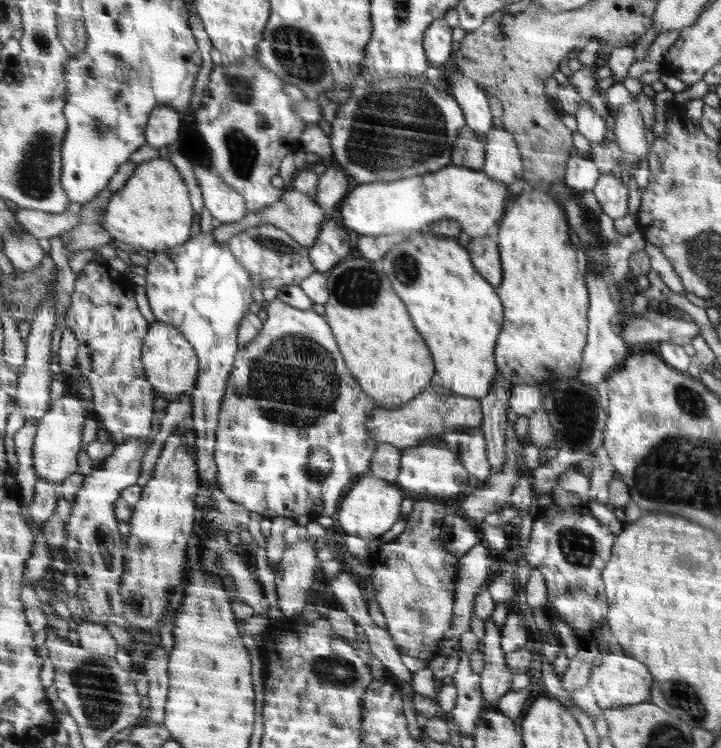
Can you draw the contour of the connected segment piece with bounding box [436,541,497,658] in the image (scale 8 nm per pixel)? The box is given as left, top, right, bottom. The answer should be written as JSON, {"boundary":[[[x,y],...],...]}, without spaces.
{"boundary":[[[481,541],[467,554],[459,557],[456,573],[453,577],[453,584],[456,586],[454,590],[456,590],[456,593],[454,596],[452,625],[450,625],[450,629],[446,630],[444,637],[438,642],[436,656],[442,656],[442,658],[444,658],[444,656],[449,656],[454,650],[454,647],[459,644],[460,636],[470,630],[470,619],[472,618],[475,597],[481,587],[486,586],[493,576],[496,563],[497,559],[490,556],[487,546]]]}

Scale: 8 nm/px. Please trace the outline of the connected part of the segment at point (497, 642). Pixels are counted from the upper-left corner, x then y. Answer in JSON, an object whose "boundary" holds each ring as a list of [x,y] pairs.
{"boundary":[[[492,617],[484,620],[484,632],[486,633],[484,634],[484,638],[480,641],[480,647],[484,654],[483,672],[479,675],[481,677],[480,689],[484,695],[484,709],[480,710],[480,715],[482,715],[484,711],[496,710],[502,695],[510,691],[513,679],[513,673],[506,665],[505,656],[507,653],[505,653],[501,647],[501,632],[496,629],[496,623],[492,620]]]}

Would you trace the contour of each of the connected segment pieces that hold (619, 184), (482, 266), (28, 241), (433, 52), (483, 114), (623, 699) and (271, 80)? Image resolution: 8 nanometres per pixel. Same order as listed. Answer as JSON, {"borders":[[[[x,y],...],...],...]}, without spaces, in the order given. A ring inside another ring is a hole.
{"borders":[[[[612,173],[601,174],[592,189],[596,201],[611,219],[619,219],[628,214],[628,184]]],[[[488,237],[471,238],[468,251],[475,269],[496,288],[503,281],[499,245]]],[[[26,231],[26,235],[8,233],[3,237],[3,250],[11,258],[15,268],[24,271],[39,269],[44,265],[46,250],[40,246],[40,239]]],[[[444,17],[436,20],[428,28],[423,38],[423,45],[426,47],[427,58],[432,67],[440,68],[450,56],[450,44],[452,44],[452,27]]],[[[459,72],[451,76],[448,85],[450,94],[463,109],[467,128],[484,139],[485,135],[493,128],[494,120],[484,90],[474,80]]],[[[608,652],[607,655],[601,656],[600,666],[593,668],[587,686],[592,689],[601,709],[615,709],[648,701],[654,684],[654,676],[645,663],[626,652]]],[[[260,64],[214,65],[200,108],[194,111],[200,143],[211,158],[212,170],[242,196],[248,211],[266,210],[272,202],[278,202],[283,197],[284,189],[271,186],[272,177],[278,175],[286,154],[303,148],[300,141],[307,126],[296,114],[295,102],[282,91],[284,84],[282,78]]]]}

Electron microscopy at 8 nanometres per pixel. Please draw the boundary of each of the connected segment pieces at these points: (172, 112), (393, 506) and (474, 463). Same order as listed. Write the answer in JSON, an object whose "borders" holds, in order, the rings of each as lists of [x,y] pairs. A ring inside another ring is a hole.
{"borders":[[[[159,106],[151,115],[151,121],[147,129],[147,143],[153,148],[159,149],[172,144],[178,138],[180,128],[180,116],[176,109],[168,106]]],[[[368,474],[367,477],[360,478],[348,490],[347,497],[343,498],[338,513],[338,524],[347,535],[370,540],[378,538],[390,530],[392,525],[399,520],[402,500],[404,500],[404,496],[398,488],[394,488],[394,483],[378,478],[374,474]]],[[[481,427],[447,432],[445,442],[448,450],[463,460],[467,470],[482,484],[490,476],[490,462],[486,454],[485,434]]]]}

